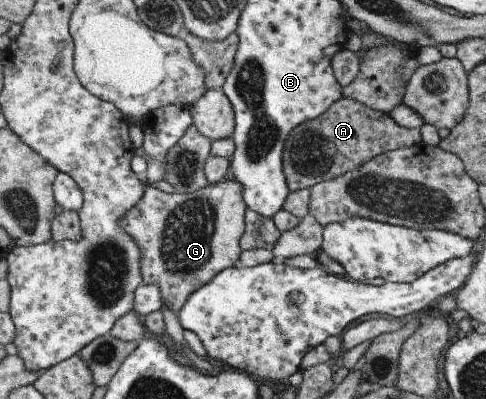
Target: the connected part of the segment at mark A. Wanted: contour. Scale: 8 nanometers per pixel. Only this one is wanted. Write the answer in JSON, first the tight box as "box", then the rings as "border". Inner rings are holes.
{"box":[282,97,419,192],"border":[[[341,97],[334,101],[320,116],[311,121],[304,121],[303,124],[299,124],[288,133],[282,147],[282,172],[290,192],[309,189],[317,182],[330,180],[349,170],[357,169],[362,163],[369,161],[376,155],[389,150],[406,148],[419,142],[419,128],[407,129],[398,126],[388,113],[372,110],[362,103]]]}

